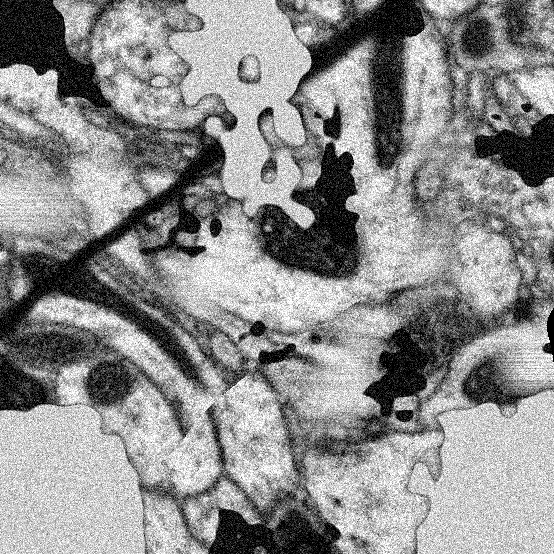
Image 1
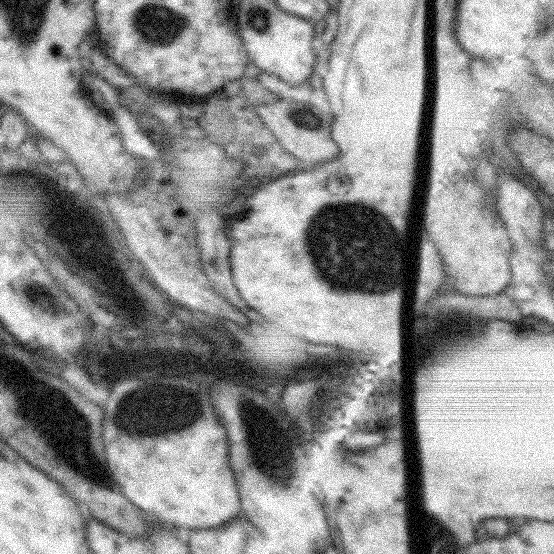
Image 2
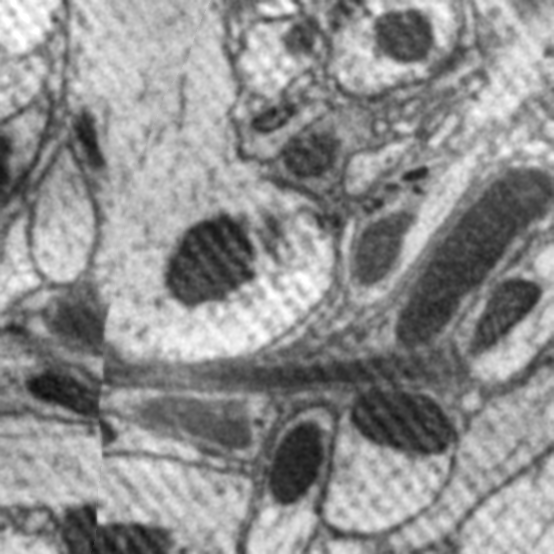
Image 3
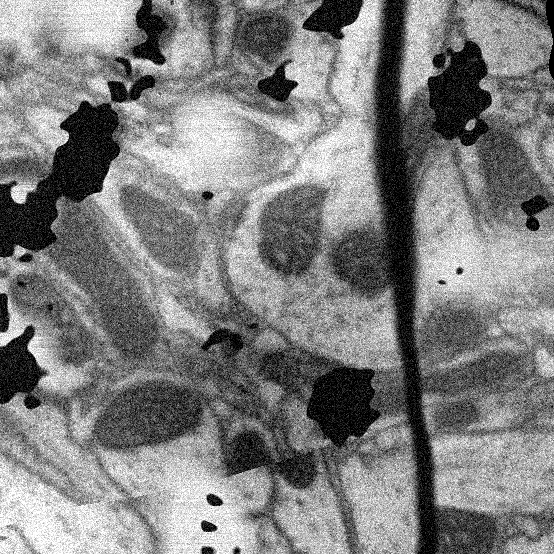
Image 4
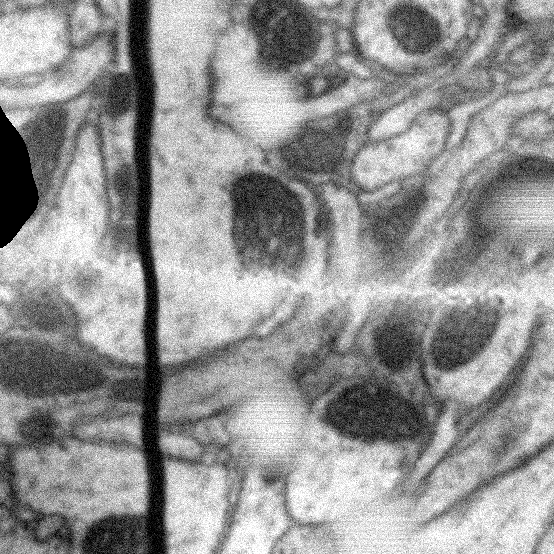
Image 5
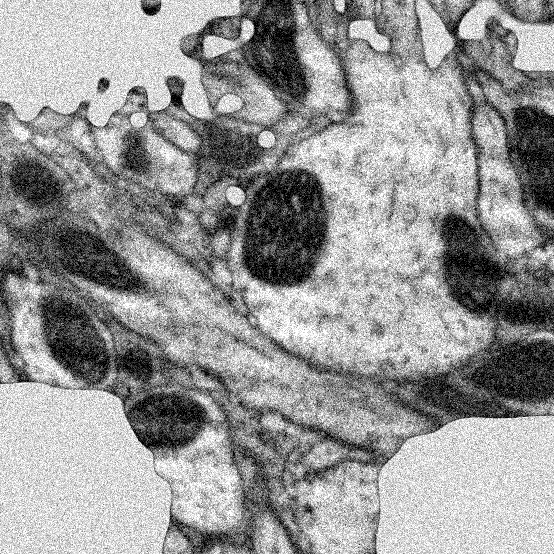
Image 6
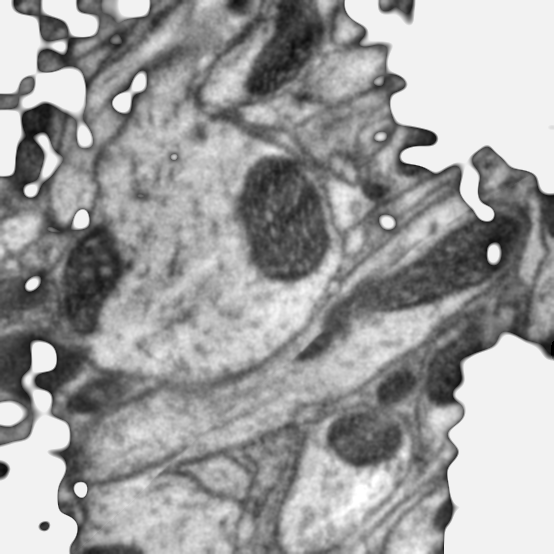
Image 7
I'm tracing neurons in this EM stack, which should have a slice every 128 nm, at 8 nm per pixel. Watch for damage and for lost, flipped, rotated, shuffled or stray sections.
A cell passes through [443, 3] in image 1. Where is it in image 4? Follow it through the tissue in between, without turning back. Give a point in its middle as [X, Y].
[511, 43]

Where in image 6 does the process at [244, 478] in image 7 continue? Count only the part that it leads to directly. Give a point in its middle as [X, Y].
[328, 452]

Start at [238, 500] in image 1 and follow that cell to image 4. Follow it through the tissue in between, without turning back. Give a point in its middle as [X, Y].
[254, 553]

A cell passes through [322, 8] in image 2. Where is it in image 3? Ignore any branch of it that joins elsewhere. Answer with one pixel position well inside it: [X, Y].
[280, 6]

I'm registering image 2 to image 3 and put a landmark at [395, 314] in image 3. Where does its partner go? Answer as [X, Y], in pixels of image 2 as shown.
[164, 308]

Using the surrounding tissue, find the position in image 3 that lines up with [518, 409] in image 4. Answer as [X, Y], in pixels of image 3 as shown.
[45, 401]

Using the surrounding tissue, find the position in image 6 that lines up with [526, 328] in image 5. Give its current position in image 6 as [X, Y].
[10, 331]

